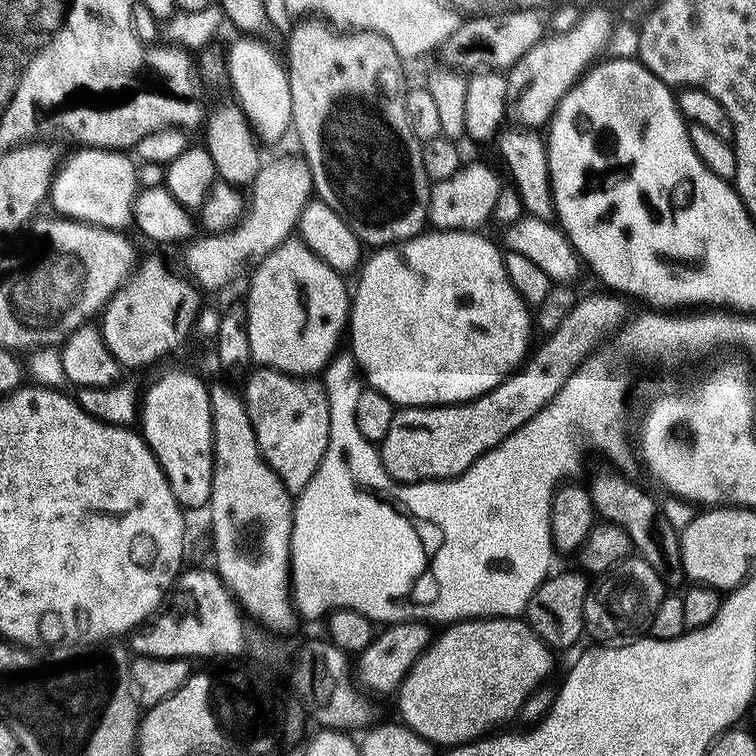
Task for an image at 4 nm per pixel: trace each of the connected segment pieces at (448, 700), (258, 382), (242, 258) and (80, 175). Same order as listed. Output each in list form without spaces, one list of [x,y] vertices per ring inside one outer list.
[[[494,616],[452,622],[440,637],[429,643],[427,650],[414,662],[395,693],[399,719],[414,734],[429,740],[434,746],[468,744],[497,730],[503,729],[507,720],[516,720],[520,708],[531,692],[545,683],[552,672],[553,649],[538,638],[527,619],[515,616]]]
[[[260,366],[247,377],[244,385],[246,385],[242,388],[244,405],[248,408],[250,422],[254,426],[254,434],[258,438],[258,446],[264,461],[272,467],[274,474],[278,474],[288,492],[293,494],[303,492],[310,478],[314,478],[326,454],[326,442],[330,442],[330,406],[323,383],[316,378],[290,376],[287,372]]]
[[[295,155],[282,156],[261,165],[250,186],[252,196],[250,192],[245,214],[235,228],[229,232],[200,234],[183,245],[183,271],[197,288],[205,293],[222,291],[239,276],[247,277],[278,245],[293,235],[298,218],[315,191],[306,158]]]
[[[86,146],[76,152],[65,163],[63,161],[55,173],[49,192],[50,204],[59,211],[59,215],[80,223],[116,231],[130,228],[133,225],[134,201],[140,188],[135,159],[119,149]]]

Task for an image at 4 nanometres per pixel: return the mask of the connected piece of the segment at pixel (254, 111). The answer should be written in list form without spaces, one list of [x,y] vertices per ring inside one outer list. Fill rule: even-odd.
[[[240,38],[226,48],[226,78],[236,91],[235,103],[244,112],[257,139],[276,144],[287,133],[291,133],[293,120],[293,98],[287,67],[275,52],[260,38]]]

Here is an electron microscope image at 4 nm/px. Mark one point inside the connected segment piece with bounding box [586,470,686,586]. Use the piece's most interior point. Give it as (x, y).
(619, 501)

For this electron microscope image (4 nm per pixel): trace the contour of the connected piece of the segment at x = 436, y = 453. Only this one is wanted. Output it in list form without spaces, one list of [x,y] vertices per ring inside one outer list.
[[[608,290],[599,291],[593,296],[581,295],[562,324],[544,340],[545,344],[537,343],[528,359],[502,383],[494,386],[494,390],[473,400],[467,400],[465,404],[442,404],[426,408],[401,407],[397,410],[394,422],[390,422],[389,433],[378,446],[384,469],[401,484],[418,484],[421,480],[450,480],[453,476],[462,475],[474,462],[478,462],[478,458],[497,448],[502,441],[510,438],[510,434],[514,434],[514,430],[530,422],[530,418],[534,418],[534,414],[538,414],[553,400],[558,390],[566,386],[570,374],[578,371],[580,365],[599,349],[596,347],[608,335],[609,339],[629,319],[629,301],[623,295],[613,294]]]

